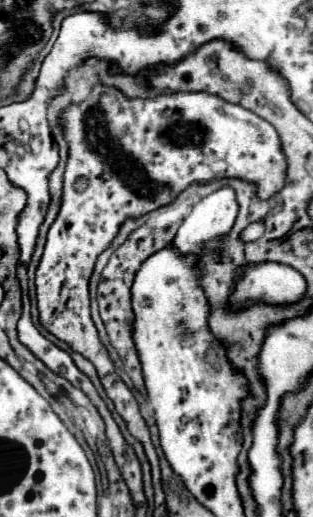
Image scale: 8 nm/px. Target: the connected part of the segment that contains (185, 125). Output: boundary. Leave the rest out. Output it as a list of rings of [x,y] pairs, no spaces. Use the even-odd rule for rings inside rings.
[[[97,86],[87,100],[71,104],[61,118],[69,142],[69,162],[61,210],[49,228],[45,252],[37,268],[39,318],[53,336],[95,364],[115,410],[145,448],[151,462],[155,496],[159,496],[163,494],[161,470],[149,426],[131,390],[115,372],[89,314],[89,278],[97,256],[111,246],[127,218],[141,218],[171,204],[191,184],[209,184],[221,178],[255,180],[259,184],[259,198],[269,200],[283,188],[287,158],[283,156],[279,134],[267,120],[243,106],[205,92],[177,92],[153,100],[129,100],[115,88]]]

